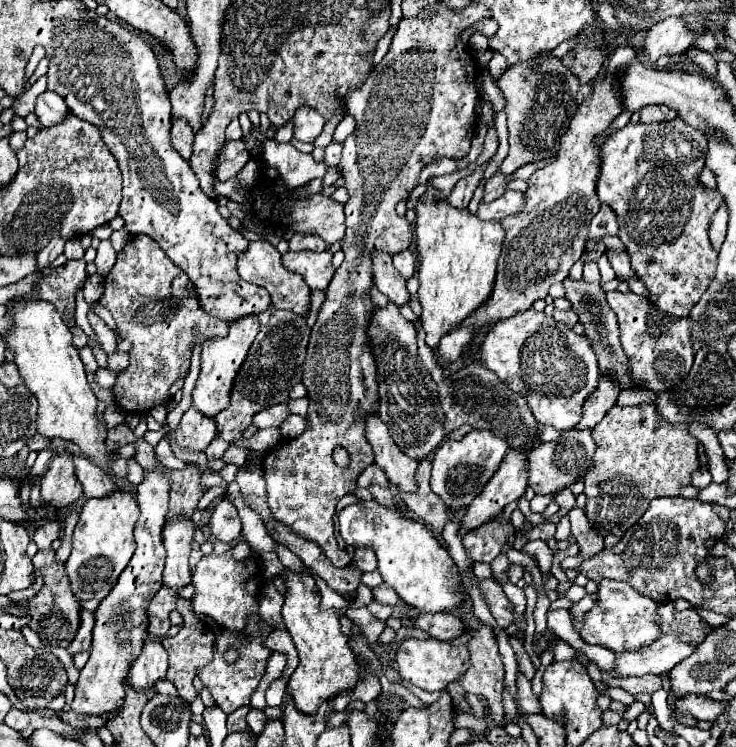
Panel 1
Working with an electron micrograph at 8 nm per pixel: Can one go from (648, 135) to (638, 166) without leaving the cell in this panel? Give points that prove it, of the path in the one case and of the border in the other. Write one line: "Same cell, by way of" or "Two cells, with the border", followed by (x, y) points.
Same cell, by way of (648, 165)

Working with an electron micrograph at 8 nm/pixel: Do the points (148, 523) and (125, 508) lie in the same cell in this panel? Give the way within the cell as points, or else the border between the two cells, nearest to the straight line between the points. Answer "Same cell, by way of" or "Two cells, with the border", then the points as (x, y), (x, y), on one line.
Two cells, with the border (109, 593), (115, 588), (121, 573), (129, 564), (136, 549), (134, 530), (139, 520), (140, 509), (134, 493)

